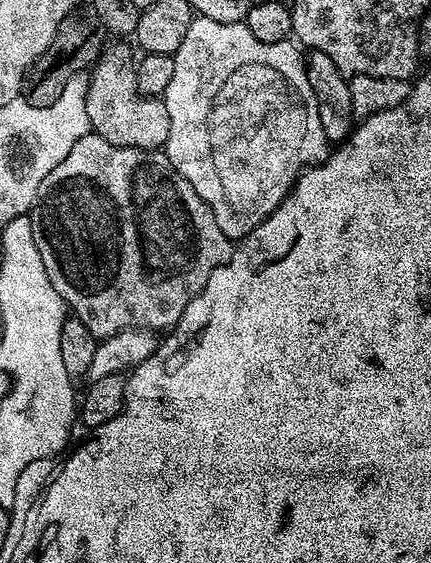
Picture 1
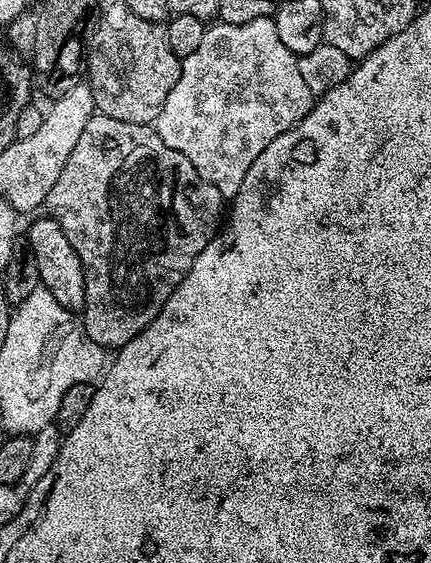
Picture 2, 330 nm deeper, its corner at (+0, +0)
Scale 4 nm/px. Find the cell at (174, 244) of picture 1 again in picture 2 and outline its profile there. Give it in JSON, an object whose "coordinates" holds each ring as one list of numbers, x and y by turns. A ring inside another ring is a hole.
{"coordinates":[[94,114,86,122,86,128,79,135,74,150,70,150,70,158,66,158,66,166,62,166,62,172,58,174,58,182,54,182,54,190,50,190,46,208,58,222,58,226,62,226,62,234,66,234,70,246,74,246,74,254,78,254,78,258,82,262,82,270,86,278,86,302,82,309,84,333,99,348,119,350,126,342,130,342,130,338,134,338,142,330,146,330,146,326,150,326,152,319,162,310,166,298,170,298,170,294,174,294,178,282,182,282,182,278,186,278,190,266,194,266,194,258,198,258,198,254,202,254,202,250,206,250,208,243,215,238,222,224,222,213,226,208,226,200,213,184,200,177,198,170,194,170,190,158,186,158,186,154,178,154,178,150,174,150,170,146,166,146,166,142,162,142,162,138,153,125,118,122,118,118]]}

